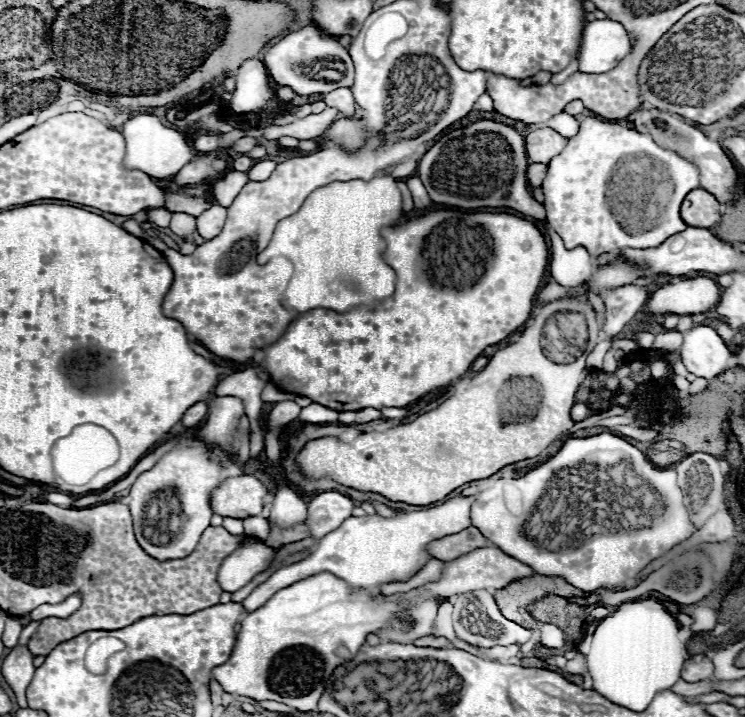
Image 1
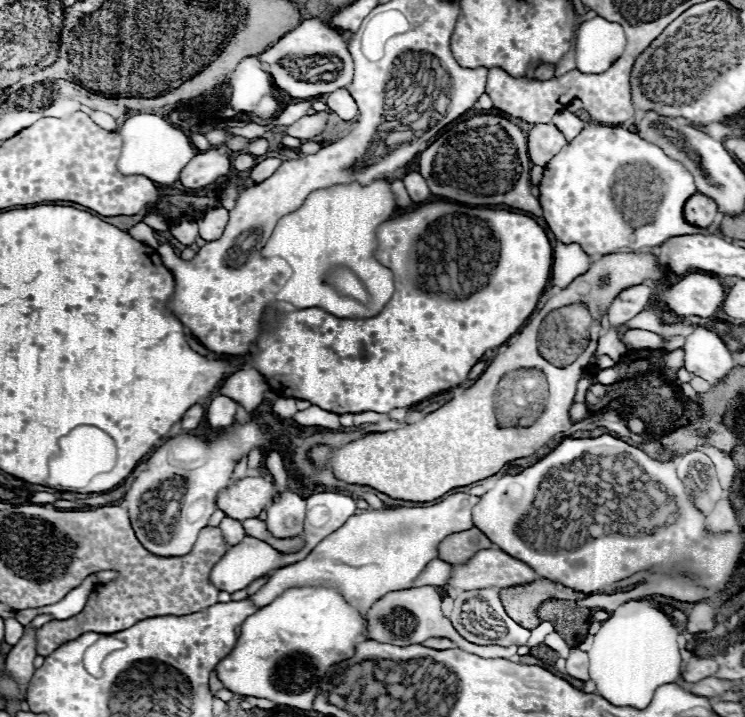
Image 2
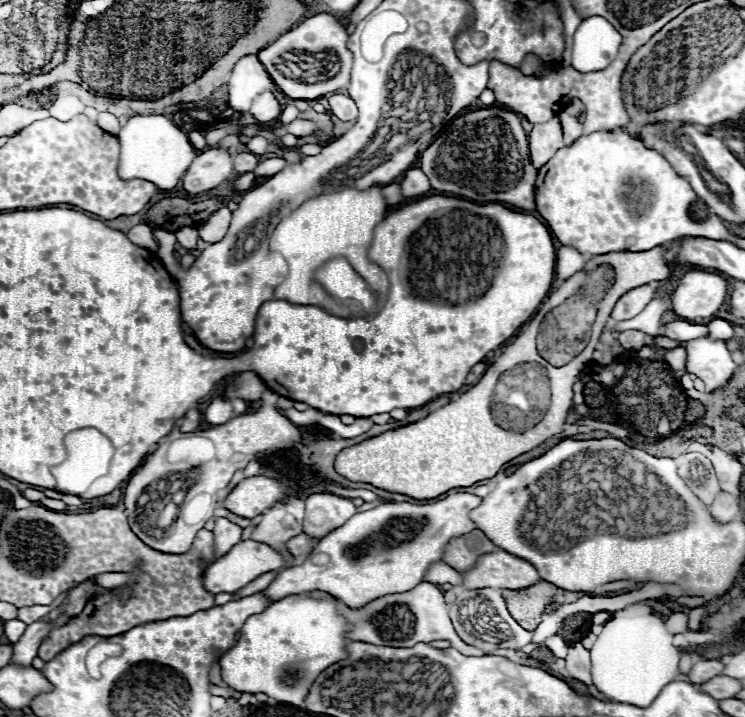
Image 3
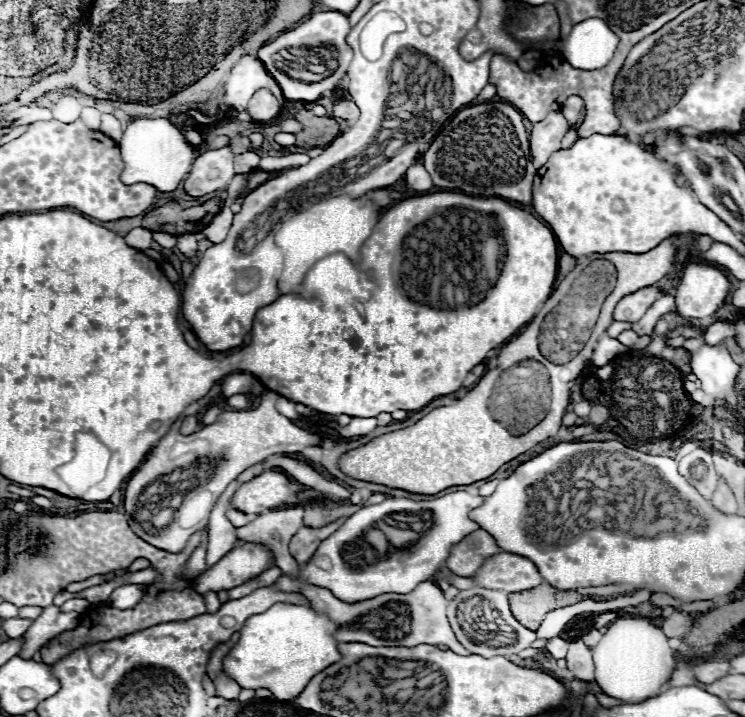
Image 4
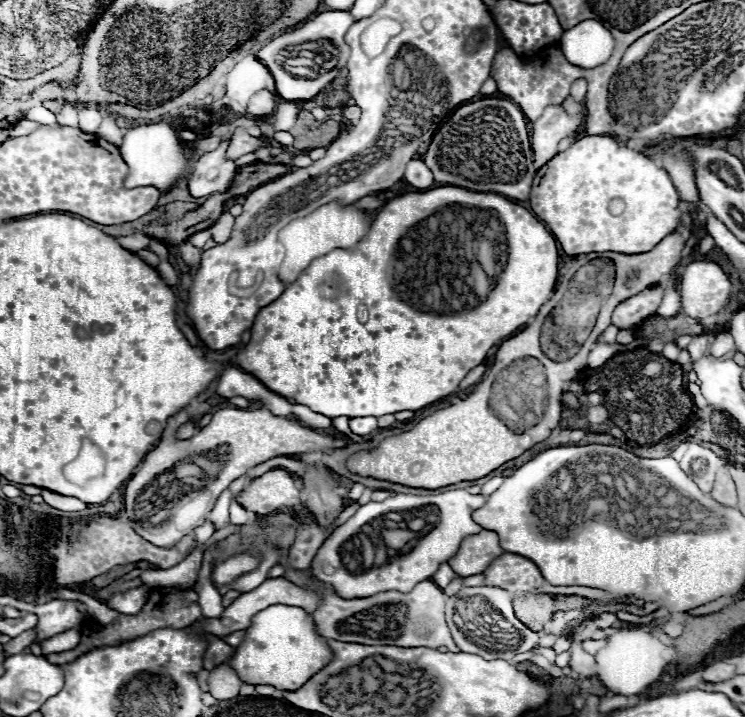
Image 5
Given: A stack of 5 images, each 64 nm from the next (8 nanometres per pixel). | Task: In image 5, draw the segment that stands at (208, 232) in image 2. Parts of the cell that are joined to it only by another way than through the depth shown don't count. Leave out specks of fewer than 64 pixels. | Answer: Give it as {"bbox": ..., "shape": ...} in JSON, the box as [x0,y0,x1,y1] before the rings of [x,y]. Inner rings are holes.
{"bbox":[208,212,234,244],"shape":[[[224,212],[208,230],[212,232],[212,238],[214,238],[218,244],[224,244],[224,242],[230,238],[232,226],[234,226],[234,216],[232,216],[230,212]]]}

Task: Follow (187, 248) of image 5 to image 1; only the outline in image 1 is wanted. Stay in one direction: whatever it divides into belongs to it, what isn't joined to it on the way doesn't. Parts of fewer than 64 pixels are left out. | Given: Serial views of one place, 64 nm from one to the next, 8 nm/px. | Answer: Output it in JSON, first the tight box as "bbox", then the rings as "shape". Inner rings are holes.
{"bbox":[170,212,196,240],"shape":[[[172,212],[172,218],[170,218],[170,230],[184,238],[184,240],[190,240],[192,238],[192,232],[196,230],[196,224],[194,224],[194,216],[190,214],[184,214],[184,212]]]}

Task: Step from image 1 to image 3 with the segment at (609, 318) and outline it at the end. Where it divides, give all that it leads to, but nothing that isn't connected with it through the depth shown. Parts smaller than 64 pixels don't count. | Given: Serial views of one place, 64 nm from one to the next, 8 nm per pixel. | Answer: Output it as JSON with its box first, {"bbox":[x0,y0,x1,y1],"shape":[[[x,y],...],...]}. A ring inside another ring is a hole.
{"bbox":[610,284,656,322],"shape":[[[644,284],[644,286],[638,286],[638,288],[632,288],[630,292],[622,294],[620,300],[616,302],[610,318],[614,322],[622,322],[622,320],[628,320],[628,318],[634,318],[636,314],[640,314],[646,304],[650,300],[656,298],[656,290],[650,286],[650,284]]]}

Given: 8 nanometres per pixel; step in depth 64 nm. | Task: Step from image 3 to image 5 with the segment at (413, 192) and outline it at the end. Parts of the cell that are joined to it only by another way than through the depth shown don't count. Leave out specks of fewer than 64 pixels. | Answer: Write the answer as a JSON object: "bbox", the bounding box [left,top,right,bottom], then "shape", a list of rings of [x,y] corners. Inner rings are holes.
{"bbox":[404,158,434,190],"shape":[[[414,158],[407,164],[404,180],[418,190],[428,190],[434,184],[432,172],[426,168],[422,158]]]}

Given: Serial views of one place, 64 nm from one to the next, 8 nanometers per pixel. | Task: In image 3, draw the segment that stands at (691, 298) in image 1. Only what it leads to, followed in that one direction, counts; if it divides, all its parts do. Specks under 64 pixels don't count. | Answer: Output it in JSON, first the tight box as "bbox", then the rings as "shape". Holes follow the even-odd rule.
{"bbox":[670,268,726,318],"shape":[[[702,268],[690,270],[670,300],[680,318],[710,318],[726,300],[726,280],[716,272],[702,272]]]}

